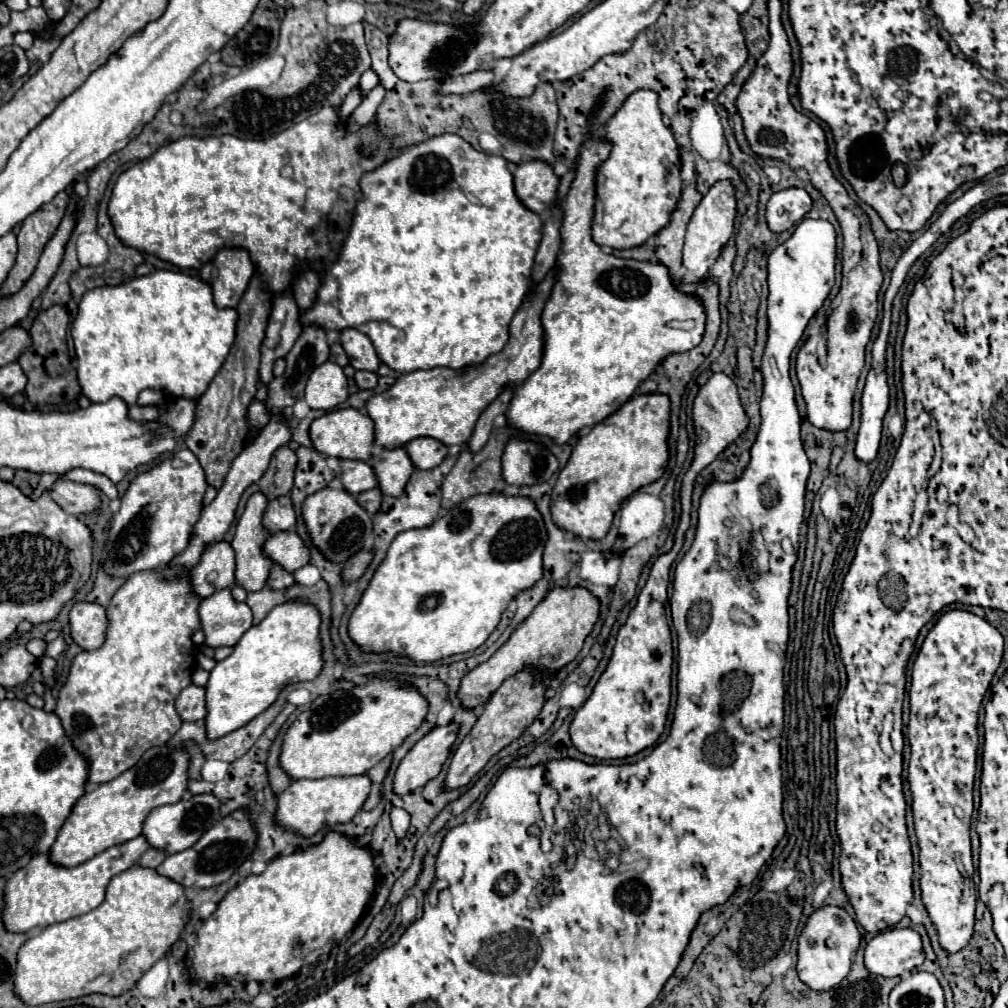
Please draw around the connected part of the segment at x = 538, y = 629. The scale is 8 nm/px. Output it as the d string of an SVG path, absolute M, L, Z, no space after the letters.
M582 586L574 588L552 588L548 596L534 608L534 612L518 626L506 644L502 644L492 658L484 664L470 670L460 684L458 696L466 708L476 708L500 688L500 684L516 674L522 666L544 666L552 672L558 672L568 662L572 662L584 646L586 636L592 632L594 624L600 618L600 600L590 590Z

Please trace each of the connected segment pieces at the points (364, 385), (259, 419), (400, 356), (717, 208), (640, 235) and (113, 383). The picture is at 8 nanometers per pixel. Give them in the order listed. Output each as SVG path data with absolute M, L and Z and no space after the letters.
M358 370L354 380L360 390L372 390L378 384L378 376L374 372L366 372L366 370Z
M252 402L248 408L248 418L250 418L250 432L252 430L260 430L266 422L268 422L268 412L266 406L262 402Z
M442 134L438 138L430 138L426 142L420 142L416 146L404 148L400 156L388 160L378 170L364 174L360 180L362 186L362 198L356 204L354 220L348 232L348 238L344 242L342 254L338 264L332 266L330 276L326 274L324 286L318 290L318 302L314 308L300 316L302 324L318 324L324 330L342 330L342 328L356 328L370 336L374 342L374 348L378 352L378 358L388 364L392 370L404 374L414 370L428 370L436 366L448 366L448 368L464 368L466 364L480 364L490 354L496 354L504 348L508 342L508 326L522 304L528 286L532 284L532 262L542 238L542 220L536 212L528 210L520 198L514 192L514 180L506 166L508 162L502 156L492 156L480 150L474 150L464 138L458 134Z
M728 180L716 182L714 186L710 186L708 194L704 194L688 224L684 242L684 266L686 266L686 274L682 276L684 282L698 282L708 274L708 270L720 256L722 248L734 234L734 220L736 220L736 188Z
M638 90L626 98L622 108L608 120L606 138L612 142L612 152L596 172L596 214L592 222L592 240L600 246L628 250L642 246L650 236L658 234L670 224L682 196L680 152L672 130L662 122L658 94L652 90Z
M156 270L126 284L88 290L72 324L80 394L92 404L118 396L124 398L128 406L136 402L140 390L168 390L168 394L176 394L176 398L200 398L232 348L236 318L234 308L220 310L214 306L208 284L182 272Z

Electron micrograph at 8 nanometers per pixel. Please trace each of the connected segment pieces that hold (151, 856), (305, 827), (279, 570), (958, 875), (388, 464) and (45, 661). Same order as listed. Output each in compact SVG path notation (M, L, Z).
M148 848L148 850L142 854L140 864L142 864L142 866L148 866L148 868L158 868L160 862L162 862L166 856L168 856L168 854L166 854L164 850L160 850L160 848Z
M368 774L358 776L328 776L328 778L302 778L294 780L284 794L278 796L278 814L276 820L280 826L290 828L302 836L312 836L324 826L332 826L338 822L348 822L362 808L372 788L372 780Z
M274 564L274 568L270 570L270 576L268 576L268 586L270 588L290 588L292 584L294 584L292 572L286 572L280 564Z
M950 610L940 616L934 628L928 632L920 654L912 670L910 686L910 768L908 784L912 790L912 812L914 828L920 846L920 888L924 906L936 924L940 946L948 952L962 950L974 928L974 882L972 882L972 851L970 823L972 818L972 786L976 775L976 752L978 752L978 712L982 698L1000 666L1002 660L1002 634L988 624L984 618L970 614L966 610Z
M378 448L372 456L372 468L378 476L378 486L386 496L400 496L408 478L414 472L414 464L406 450L400 448Z
M48 656L43 657L41 660L42 661L40 661L39 666L44 676L44 685L52 687L56 682L54 674L57 663L53 658Z

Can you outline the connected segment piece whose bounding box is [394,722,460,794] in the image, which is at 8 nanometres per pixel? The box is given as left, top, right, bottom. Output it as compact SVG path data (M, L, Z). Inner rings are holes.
M456 722L432 728L400 762L394 778L394 792L408 794L436 778L450 756L450 748L458 736Z

